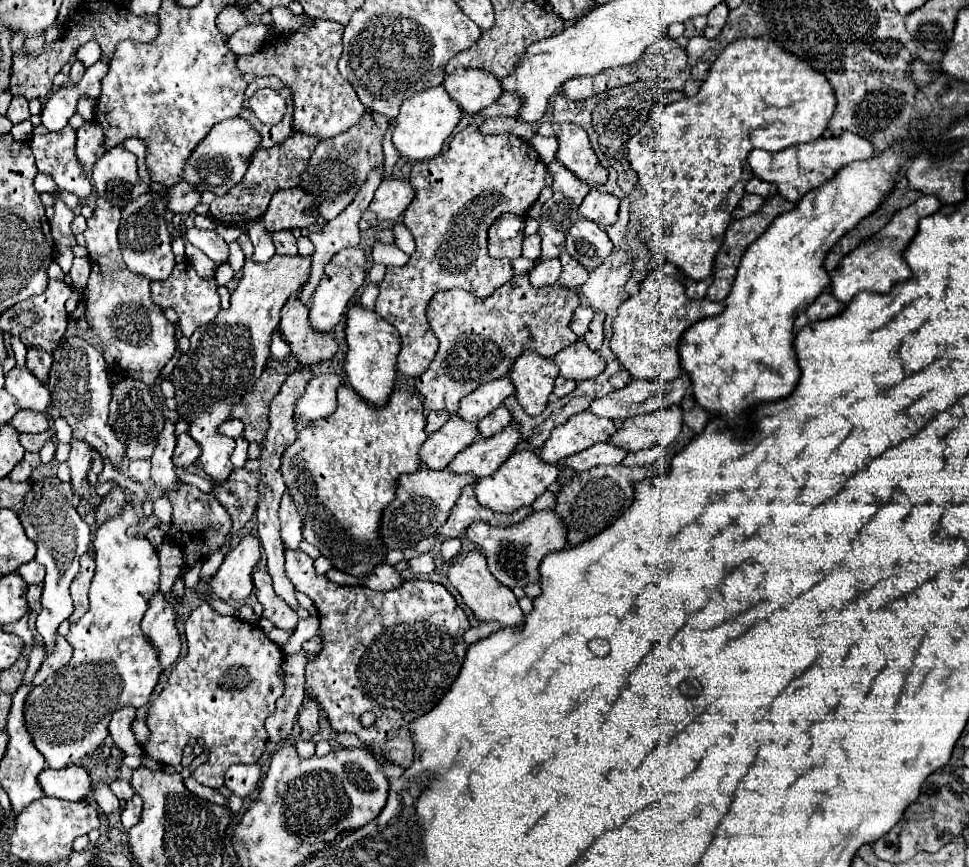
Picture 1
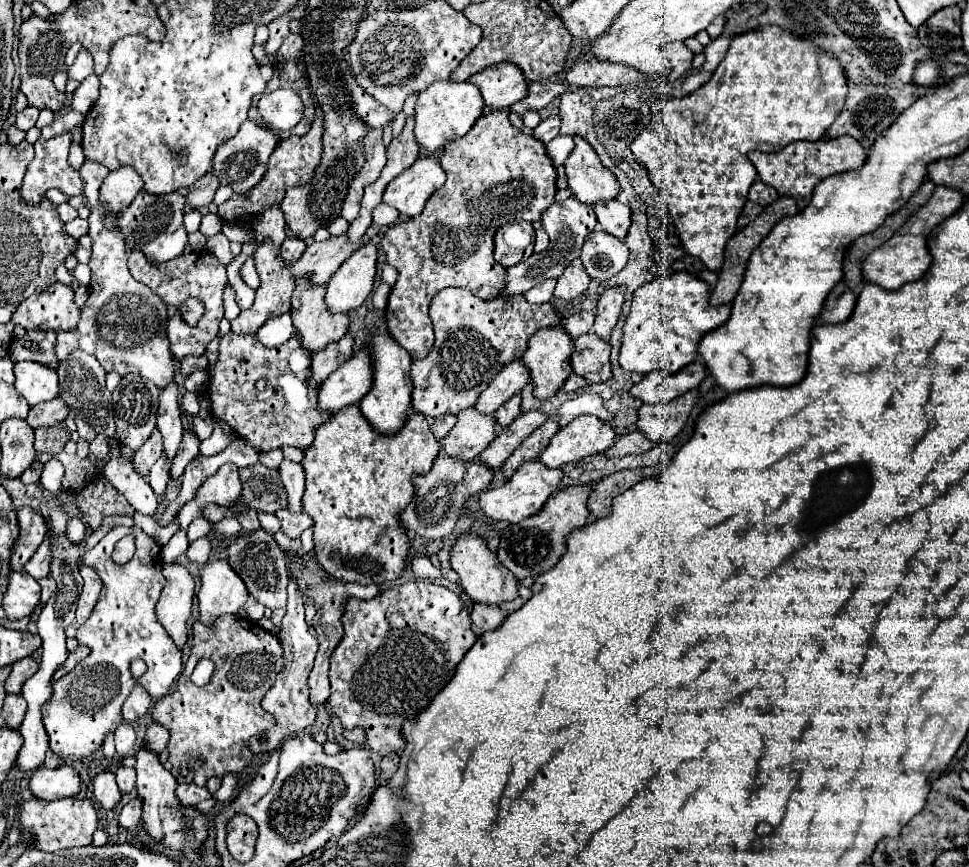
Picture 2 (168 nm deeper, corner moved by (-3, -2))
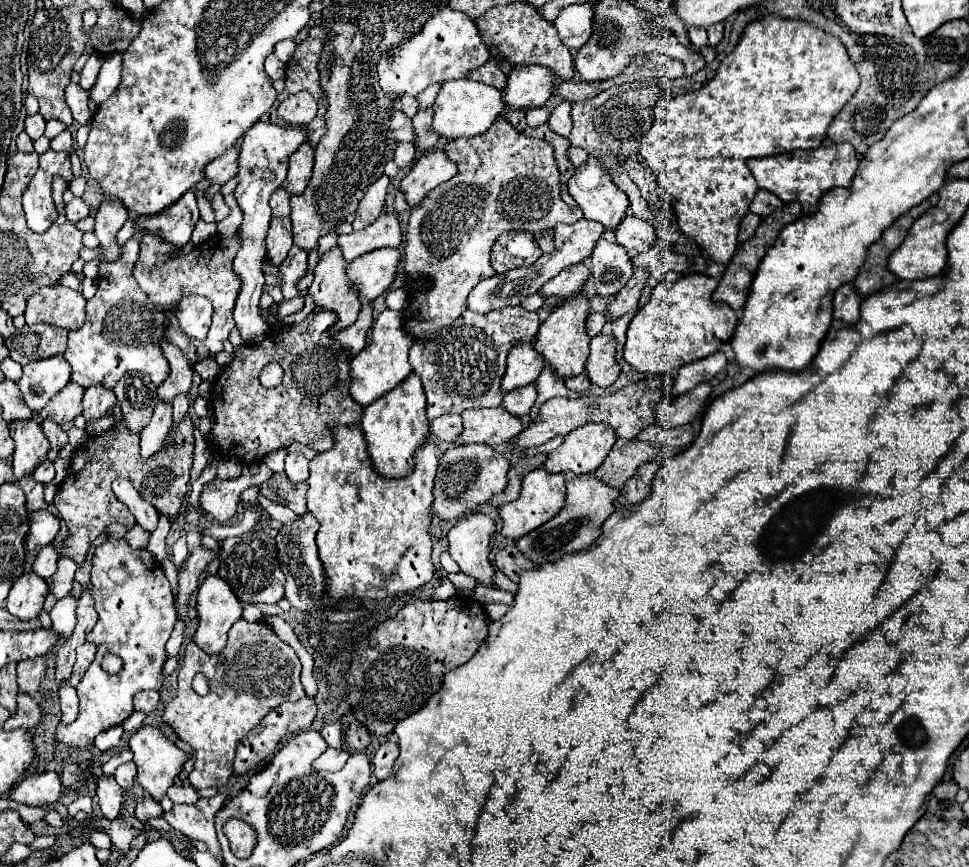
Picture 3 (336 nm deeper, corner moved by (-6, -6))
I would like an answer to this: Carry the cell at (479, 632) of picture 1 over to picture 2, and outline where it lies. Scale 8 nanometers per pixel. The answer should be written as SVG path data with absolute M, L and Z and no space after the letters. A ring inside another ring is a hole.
M475 604L471 612L471 628L477 636L481 636L487 630L497 630L505 618L507 618L507 612L501 610L499 606Z

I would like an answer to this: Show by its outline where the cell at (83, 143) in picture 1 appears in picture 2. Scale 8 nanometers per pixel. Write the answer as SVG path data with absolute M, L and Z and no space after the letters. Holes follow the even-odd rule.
M85 160L79 170L85 188L83 194L91 206L89 214L89 236L93 238L89 268L89 298L81 308L81 318L75 330L57 332L57 358L63 360L73 348L81 348L93 354L105 372L117 372L121 376L135 372L147 380L151 380L159 390L163 390L173 380L173 356L167 342L167 306L163 300L151 292L151 288L137 282L129 268L129 248L123 242L121 232L115 226L115 218L111 212L101 208L99 188L103 178L109 174L109 168L95 164L93 160Z

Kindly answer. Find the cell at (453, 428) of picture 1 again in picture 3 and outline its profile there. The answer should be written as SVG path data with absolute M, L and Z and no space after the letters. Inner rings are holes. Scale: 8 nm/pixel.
M502 406L498 408L482 408L482 410L466 410L462 412L464 432L460 436L460 444L488 444L500 446L518 436L526 426L522 418L506 412Z

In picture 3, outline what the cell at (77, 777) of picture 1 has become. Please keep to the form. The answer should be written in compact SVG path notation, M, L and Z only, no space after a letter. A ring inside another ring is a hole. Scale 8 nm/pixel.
M56 772L34 774L10 790L10 798L26 806L52 806L60 798L60 776Z

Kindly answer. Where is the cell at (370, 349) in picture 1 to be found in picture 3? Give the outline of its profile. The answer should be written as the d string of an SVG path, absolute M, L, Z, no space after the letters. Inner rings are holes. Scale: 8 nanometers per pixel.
M410 374L392 392L384 394L376 402L364 408L362 432L368 442L368 456L374 472L384 478L402 478L414 470L414 454L430 436L430 420L426 418L426 396L422 382L416 374Z

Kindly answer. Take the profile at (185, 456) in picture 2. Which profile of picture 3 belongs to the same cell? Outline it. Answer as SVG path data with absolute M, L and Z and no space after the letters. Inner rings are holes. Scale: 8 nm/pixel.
M188 416L182 418L178 428L172 428L164 448L158 456L150 460L142 460L140 456L140 436L130 434L122 420L118 426L110 428L100 436L90 436L82 446L76 448L68 476L60 484L58 496L54 506L58 508L60 518L68 526L68 536L62 540L62 546L56 546L58 556L68 556L78 566L84 564L86 554L94 542L94 538L112 522L126 526L126 506L114 496L110 484L116 478L128 478L140 496L150 502L160 514L166 514L170 520L178 516L182 500L188 492L190 480L190 466L192 466L192 450L194 450L194 434L192 434L192 420ZM172 442L172 446L170 446ZM150 466L172 466L166 470L152 470Z

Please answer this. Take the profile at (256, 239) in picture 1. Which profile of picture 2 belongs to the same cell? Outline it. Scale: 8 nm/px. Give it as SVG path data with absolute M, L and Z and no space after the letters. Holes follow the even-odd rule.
M279 206L265 208L253 222L253 230L263 238L271 240L271 244L279 246L285 238L285 220Z

